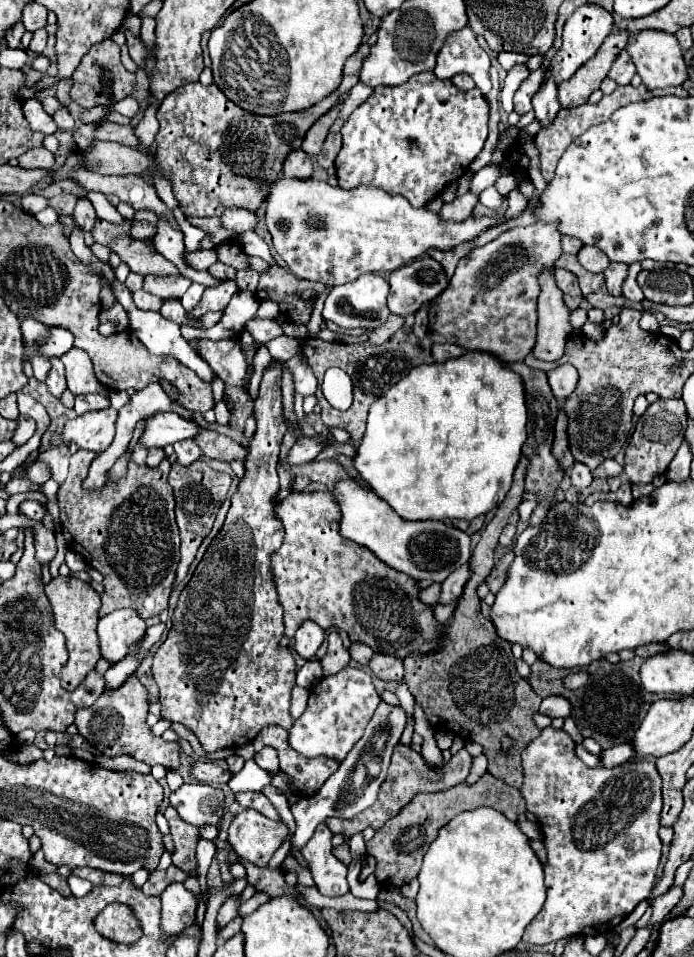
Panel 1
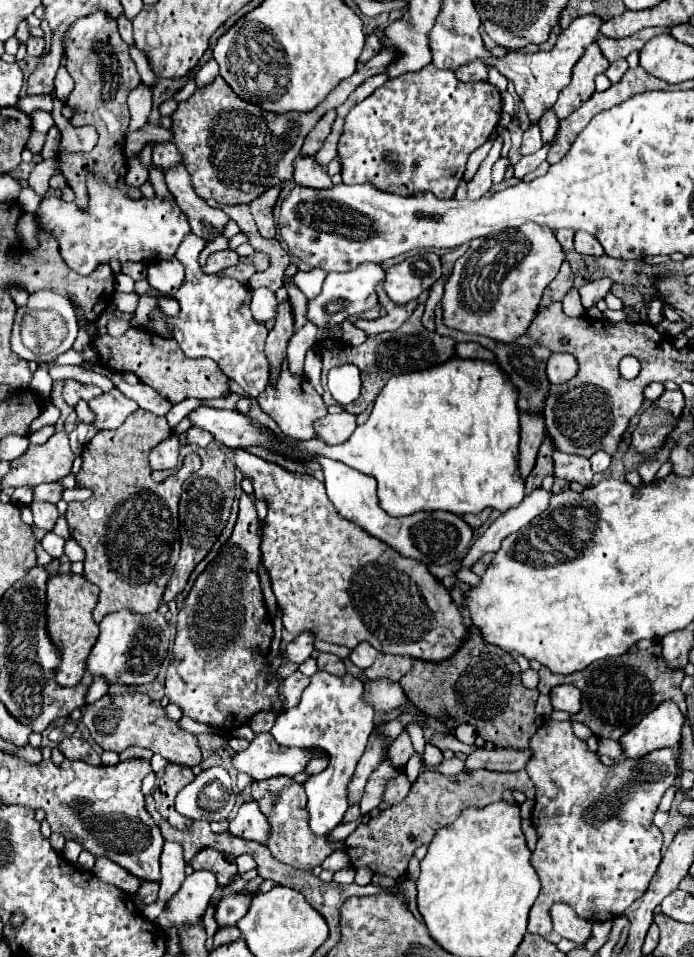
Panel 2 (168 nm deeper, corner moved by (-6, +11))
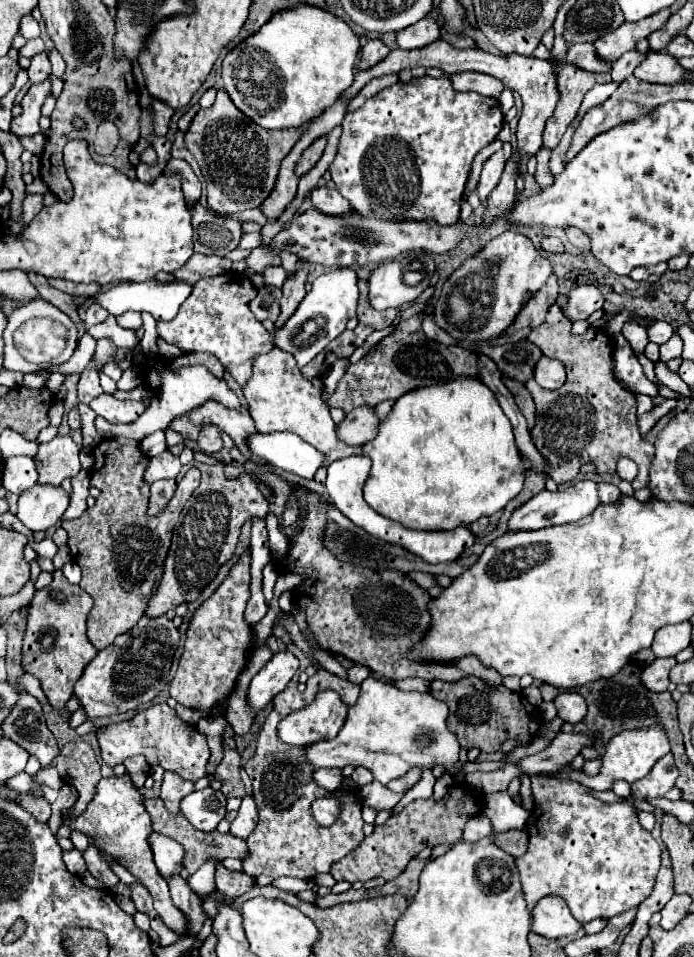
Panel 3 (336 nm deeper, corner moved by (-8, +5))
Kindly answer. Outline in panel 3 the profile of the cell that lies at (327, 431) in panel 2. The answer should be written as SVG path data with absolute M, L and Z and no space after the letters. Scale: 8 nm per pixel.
M353 408L343 422L337 424L335 432L339 440L343 440L349 446L361 446L375 438L377 434L379 418L371 408Z

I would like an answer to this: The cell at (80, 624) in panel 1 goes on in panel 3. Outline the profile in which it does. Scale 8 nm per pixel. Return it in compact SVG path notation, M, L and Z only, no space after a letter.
M61 570L53 572L53 582L45 590L37 590L27 610L27 630L23 638L23 670L41 680L55 710L63 708L73 696L73 686L83 674L83 668L97 656L95 646L87 638L87 614L93 608L93 598L71 584Z

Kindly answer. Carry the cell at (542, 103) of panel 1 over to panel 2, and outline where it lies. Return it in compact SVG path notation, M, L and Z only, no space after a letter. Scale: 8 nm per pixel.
M547 110L539 122L539 130L541 130L541 138L543 142L551 142L557 134L557 128L559 128L559 120L555 118L555 112L553 110Z

